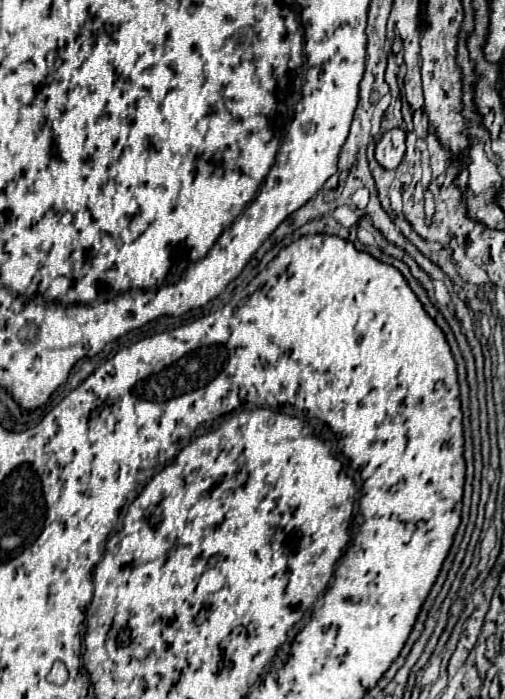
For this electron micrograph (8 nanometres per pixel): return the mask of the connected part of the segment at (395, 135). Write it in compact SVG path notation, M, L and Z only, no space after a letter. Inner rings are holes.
M403 129L387 131L375 149L379 165L383 165L385 169L395 169L403 161L403 155L405 155L405 131Z

